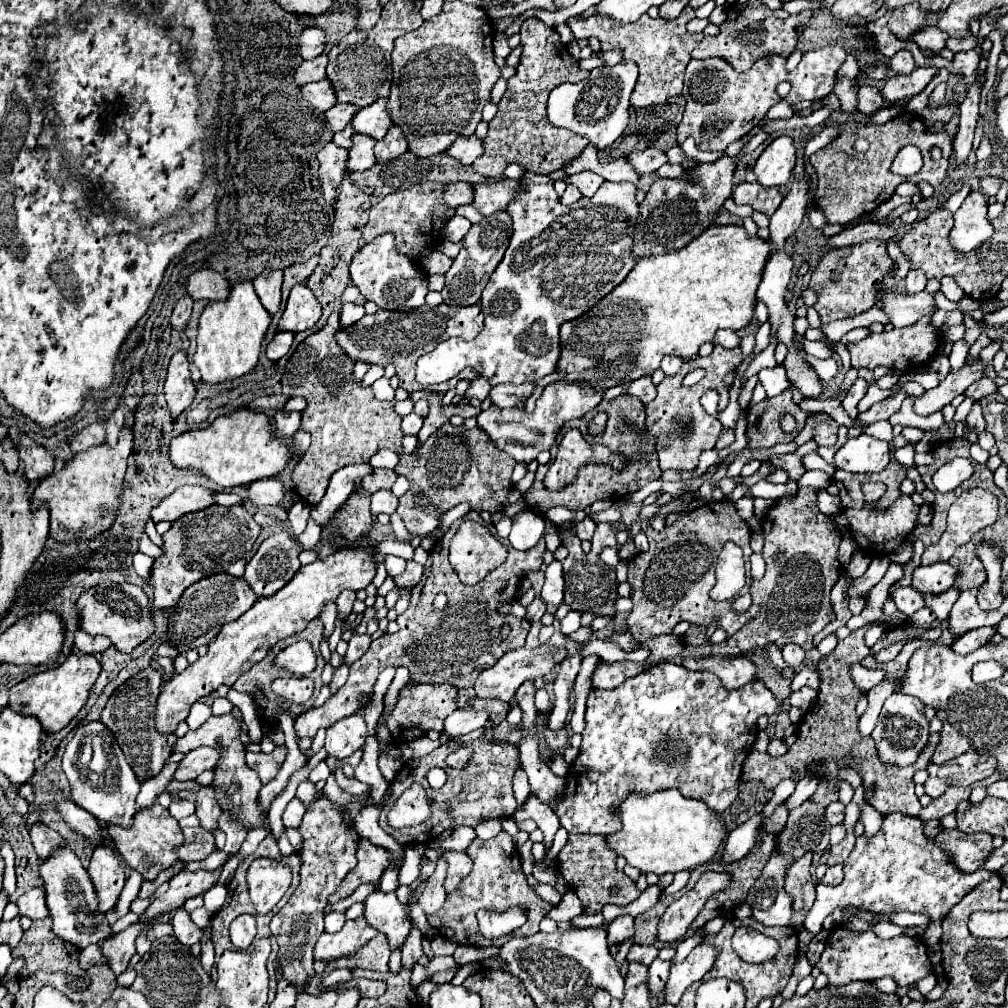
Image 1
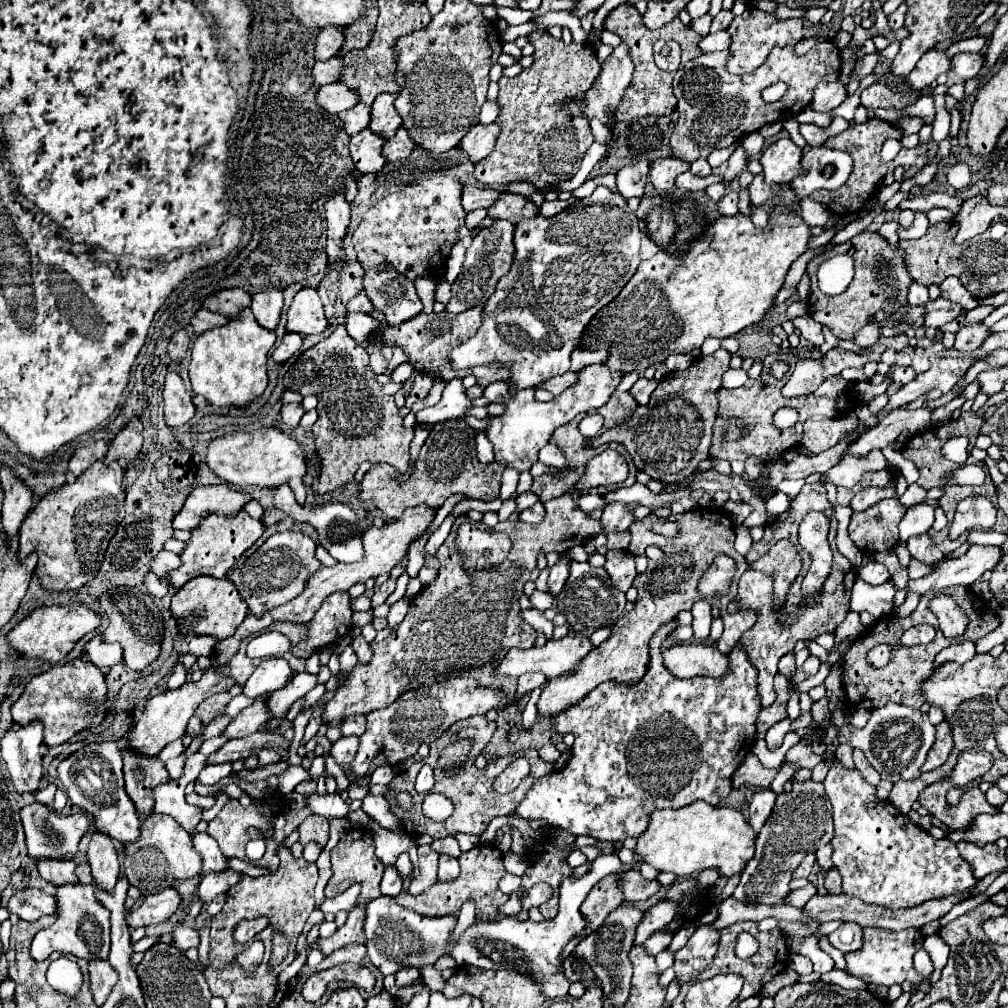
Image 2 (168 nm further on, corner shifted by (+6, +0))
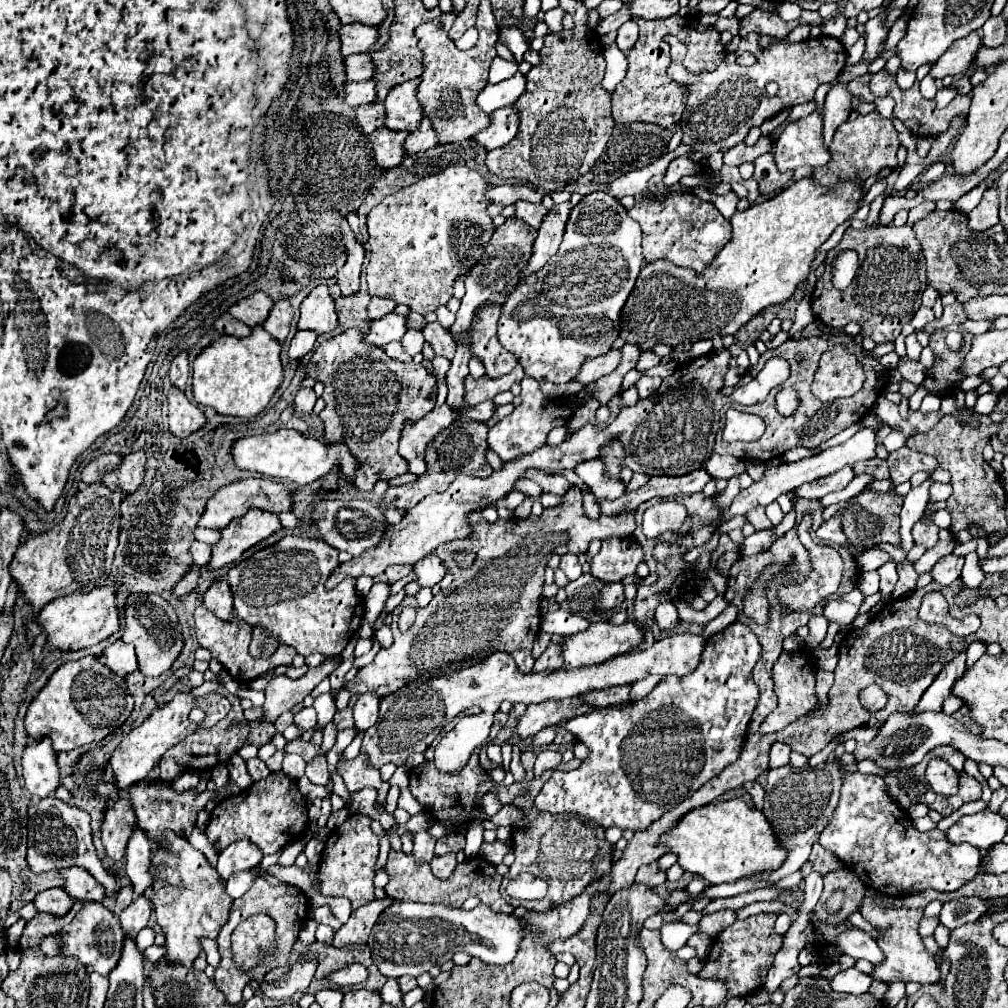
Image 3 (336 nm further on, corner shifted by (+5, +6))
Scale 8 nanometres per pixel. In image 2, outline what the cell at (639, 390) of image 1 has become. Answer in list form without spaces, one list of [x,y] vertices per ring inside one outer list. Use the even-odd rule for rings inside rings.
[[[641,377],[641,379],[631,387],[629,393],[637,399],[639,405],[647,405],[651,393],[655,391],[655,387],[657,387],[657,381],[655,381],[655,379],[645,379],[645,377]]]

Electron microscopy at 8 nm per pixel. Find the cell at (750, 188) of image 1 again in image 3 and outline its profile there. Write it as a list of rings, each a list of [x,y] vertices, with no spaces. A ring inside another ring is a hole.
[[[766,153],[762,157],[758,157],[754,161],[754,179],[760,185],[760,195],[768,197],[772,193],[776,193],[778,189],[784,189],[788,185],[788,181],[792,179],[792,173],[780,173],[772,153]]]

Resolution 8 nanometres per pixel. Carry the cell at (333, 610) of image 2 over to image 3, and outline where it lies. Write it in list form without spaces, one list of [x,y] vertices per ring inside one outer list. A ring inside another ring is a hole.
[[[286,535],[278,543],[256,551],[250,559],[242,561],[240,567],[234,565],[228,571],[228,583],[234,595],[234,611],[242,621],[250,625],[262,623],[262,627],[266,627],[272,637],[276,637],[280,643],[292,645],[304,657],[312,653],[324,653],[326,657],[340,655],[348,639],[356,633],[356,629],[362,623],[364,603],[362,603],[362,597],[354,589],[356,579],[352,577],[346,577],[332,591],[324,589],[324,581],[338,567],[338,563],[340,563],[338,551],[330,547],[326,541],[312,539],[312,537]]]

